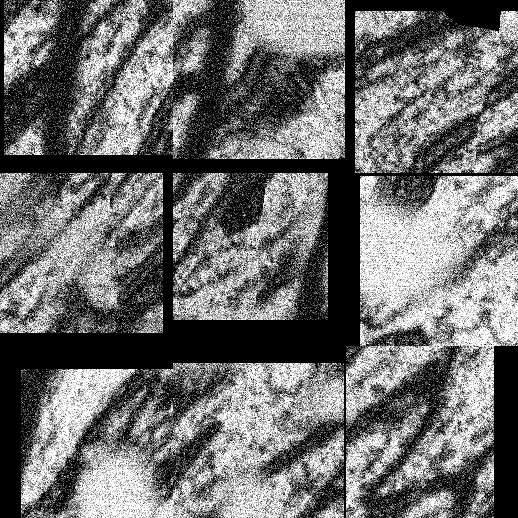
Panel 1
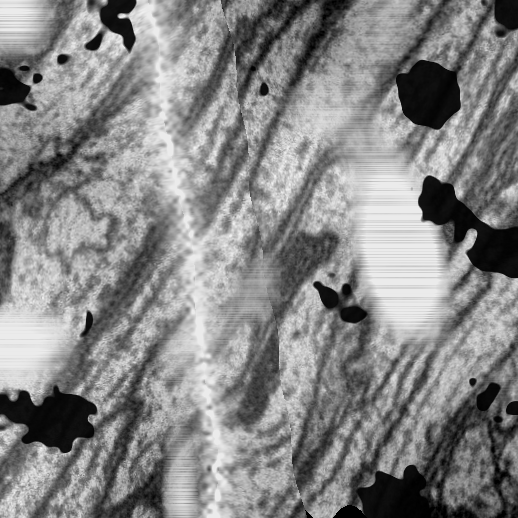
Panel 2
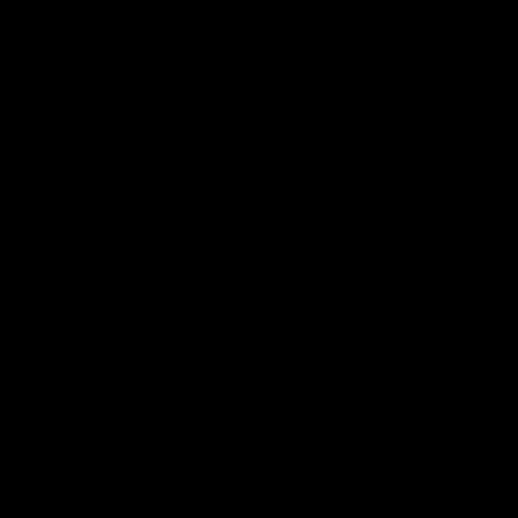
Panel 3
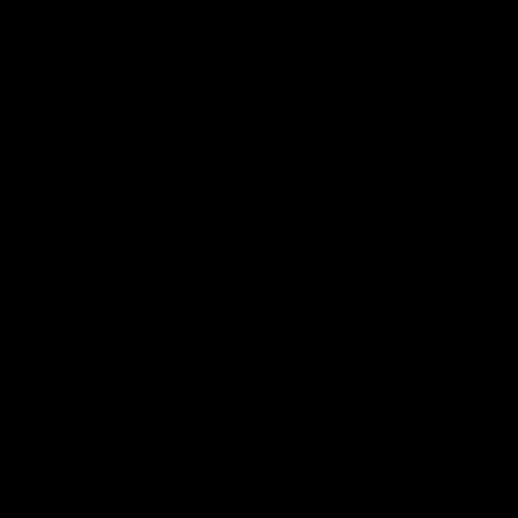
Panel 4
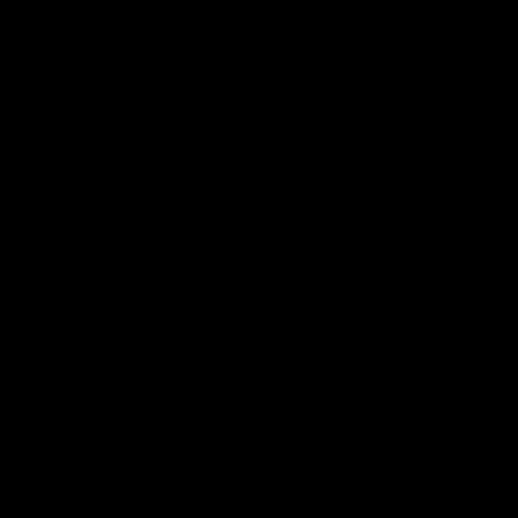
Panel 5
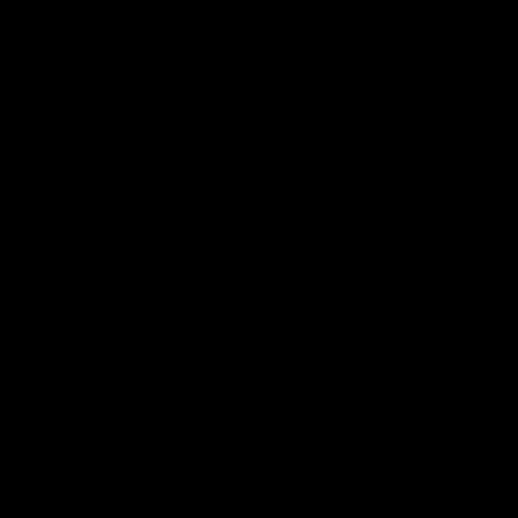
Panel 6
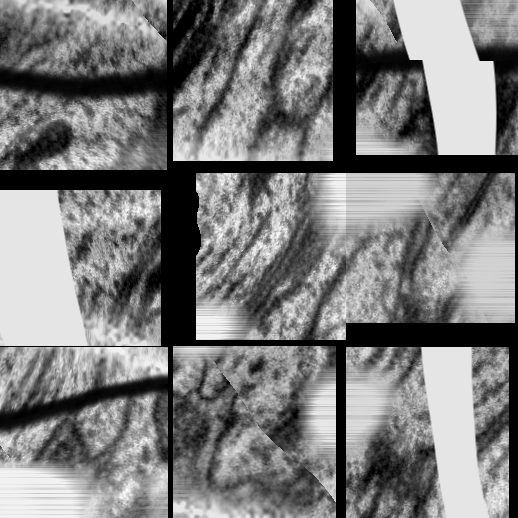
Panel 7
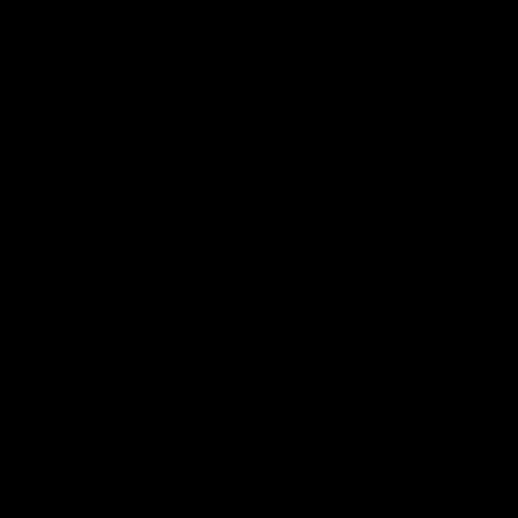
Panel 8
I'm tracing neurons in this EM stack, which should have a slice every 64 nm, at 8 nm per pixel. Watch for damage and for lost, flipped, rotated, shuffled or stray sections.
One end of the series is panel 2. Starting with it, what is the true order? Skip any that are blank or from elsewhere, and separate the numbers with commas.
2, 1, 7

